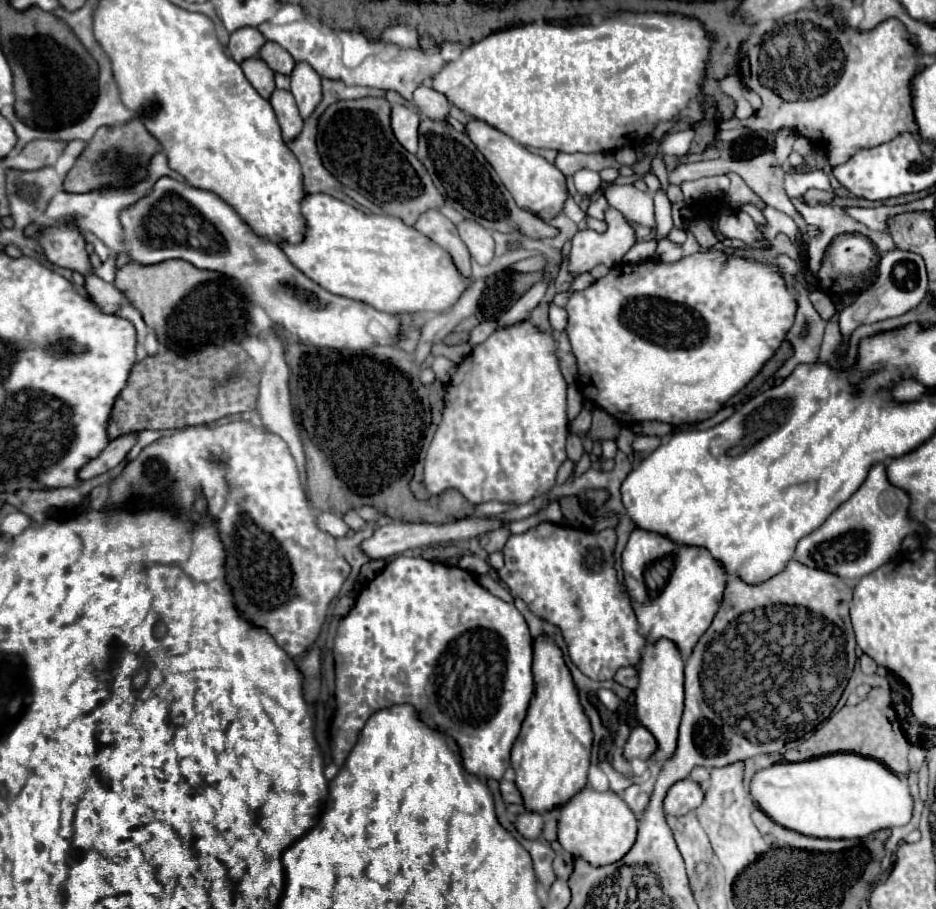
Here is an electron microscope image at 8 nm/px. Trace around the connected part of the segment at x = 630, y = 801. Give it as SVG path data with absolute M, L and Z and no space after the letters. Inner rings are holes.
M632 784L630 788L622 790L620 796L626 800L626 804L628 804L628 806L632 808L632 812L638 814L638 816L644 812L644 808L646 808L646 804L648 804L648 794L642 792L638 784Z

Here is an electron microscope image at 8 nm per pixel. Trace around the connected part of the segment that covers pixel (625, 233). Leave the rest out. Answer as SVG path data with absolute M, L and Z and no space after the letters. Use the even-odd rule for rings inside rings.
M608 206L606 212L604 212L604 220L608 224L608 230L604 234L598 234L594 230L578 230L574 234L574 238L572 238L572 250L570 250L570 266L568 266L568 270L572 274L590 272L598 264L616 266L616 264L622 262L624 254L636 244L636 230L632 228L632 224L616 208Z

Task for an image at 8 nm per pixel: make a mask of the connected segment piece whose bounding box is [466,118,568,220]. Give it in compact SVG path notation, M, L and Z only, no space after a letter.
M470 118L470 122L466 124L466 134L474 142L474 146L486 156L490 166L498 172L502 184L508 188L508 192L512 194L512 198L520 208L536 214L542 220L550 220L562 212L568 190L564 174L554 164L550 164L538 154L532 154L526 146L518 144L516 140L512 140L510 136L492 128L486 122Z

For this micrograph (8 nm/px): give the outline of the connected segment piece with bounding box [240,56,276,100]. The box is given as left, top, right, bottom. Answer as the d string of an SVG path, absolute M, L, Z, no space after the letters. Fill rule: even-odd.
M252 56L240 62L240 68L244 72L244 76L248 78L248 82L256 88L256 92L262 98L270 98L270 94L276 90L274 86L274 72L270 70L270 66L260 58L260 56Z

